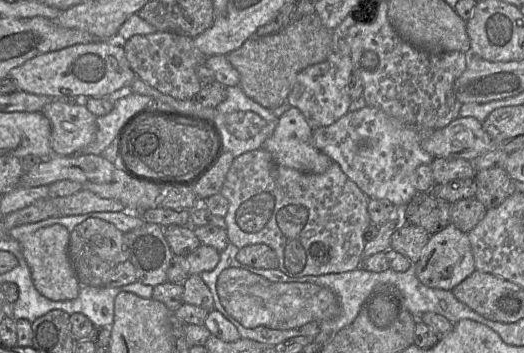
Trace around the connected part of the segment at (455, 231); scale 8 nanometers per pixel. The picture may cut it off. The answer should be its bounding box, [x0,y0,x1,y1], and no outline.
[414,223,476,290]

